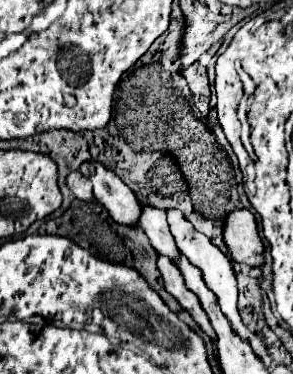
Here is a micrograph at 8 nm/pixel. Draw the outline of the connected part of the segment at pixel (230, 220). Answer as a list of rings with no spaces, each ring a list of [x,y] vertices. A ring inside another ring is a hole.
[[[241,208],[227,216],[223,238],[235,262],[251,268],[261,268],[265,264],[265,246],[259,238],[255,216],[249,210]]]

